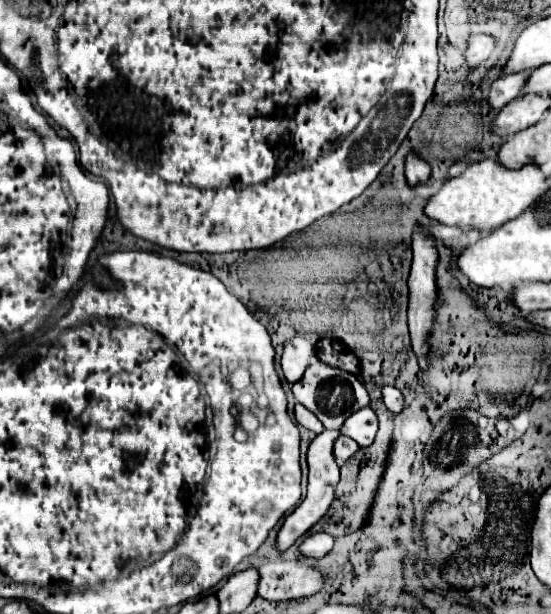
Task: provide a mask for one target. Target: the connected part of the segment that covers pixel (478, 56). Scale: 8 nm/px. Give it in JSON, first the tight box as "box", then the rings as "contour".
{"box":[465,36,493,66],"contour":[[[469,36],[465,44],[465,62],[469,66],[477,66],[489,58],[493,52],[493,38],[491,36]]]}

